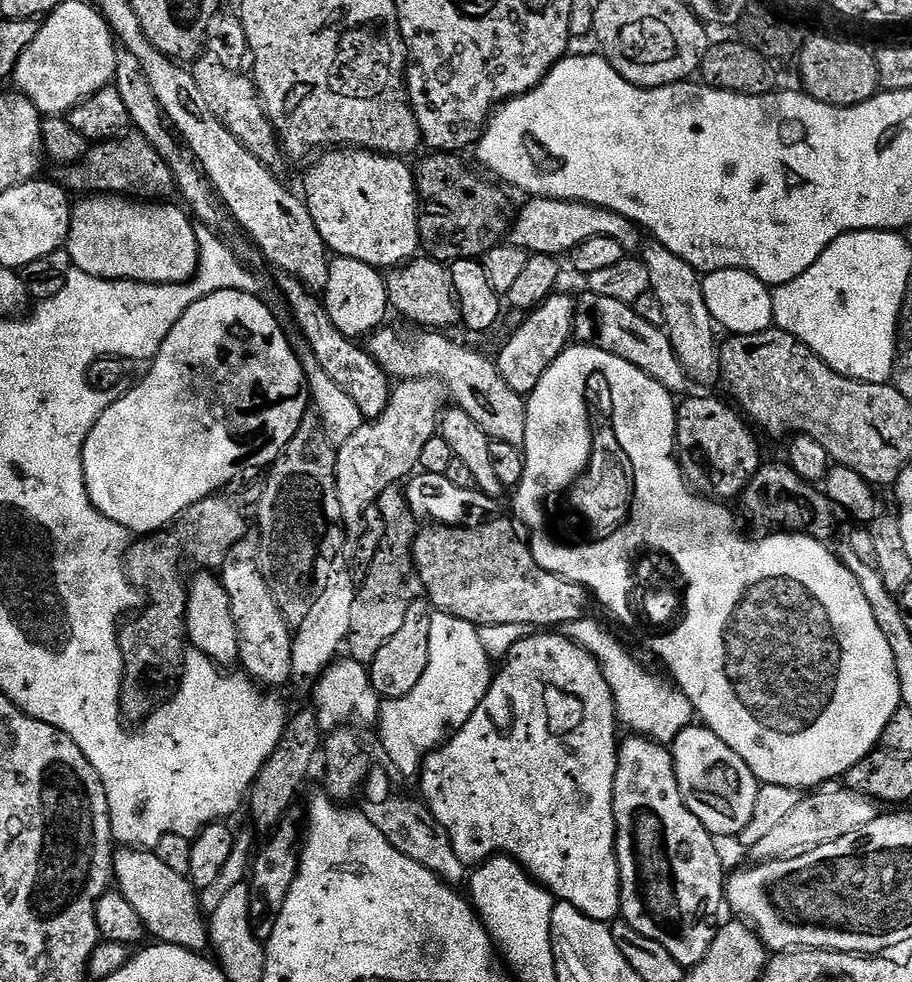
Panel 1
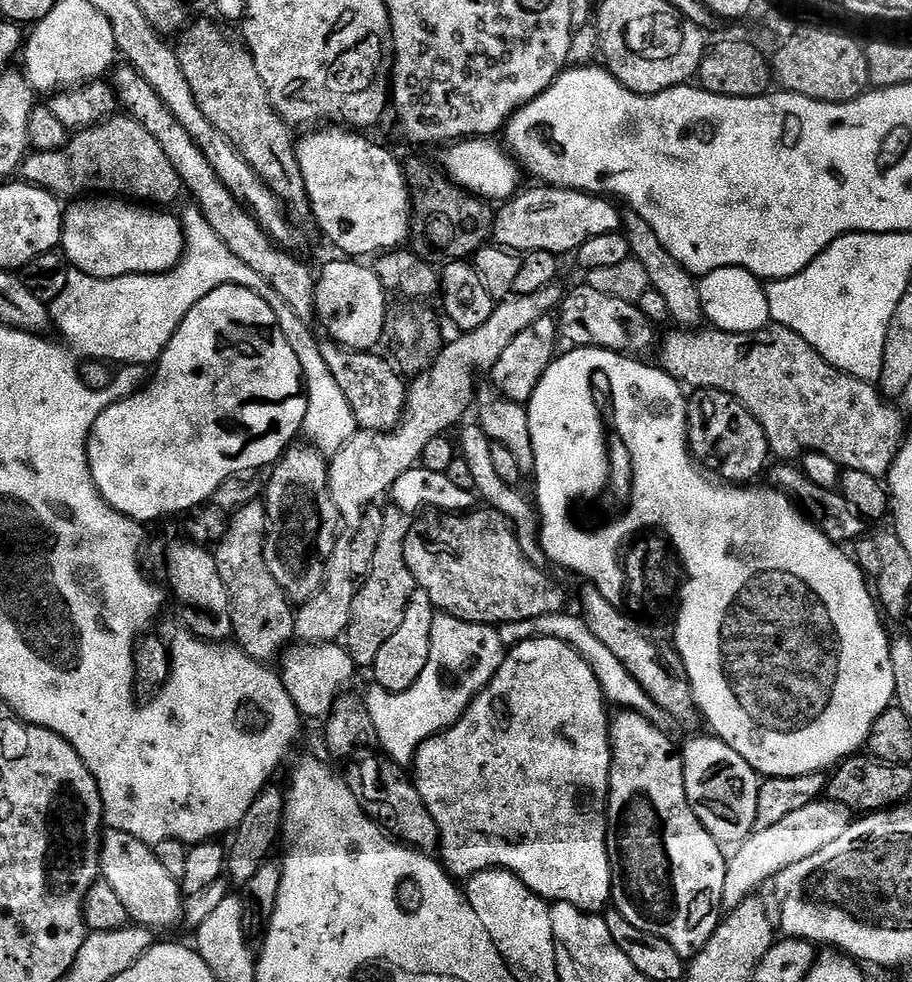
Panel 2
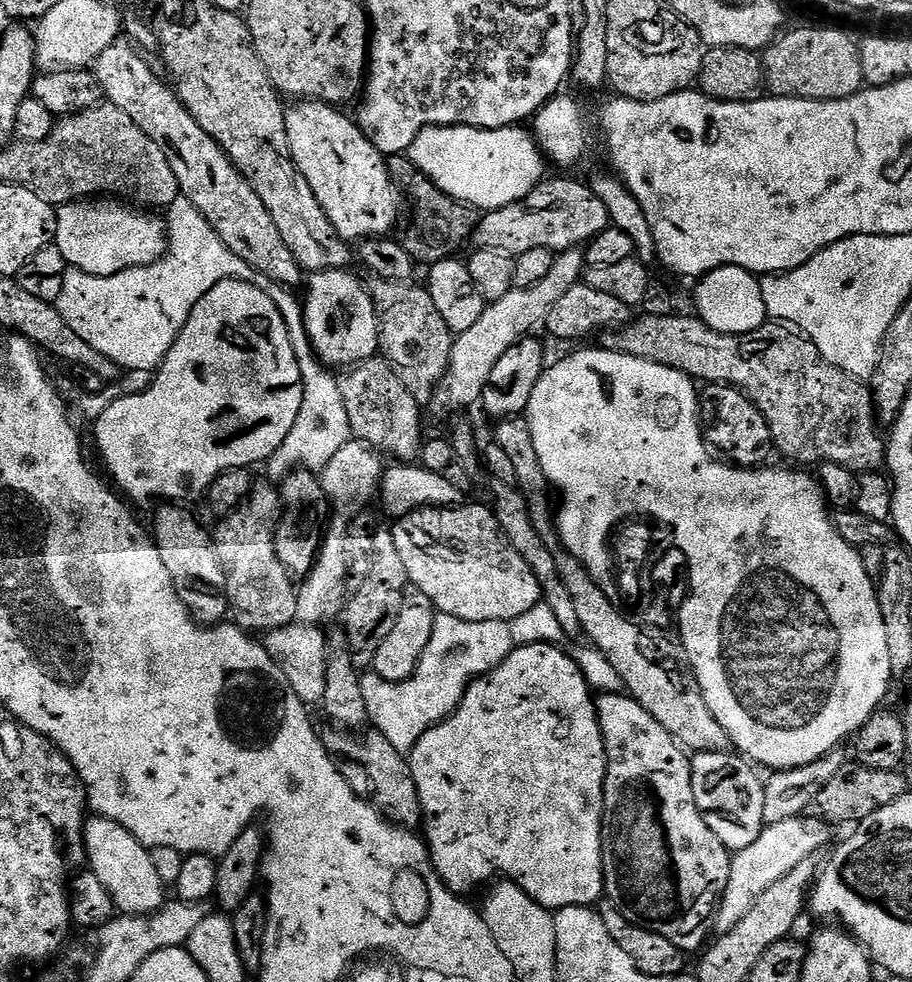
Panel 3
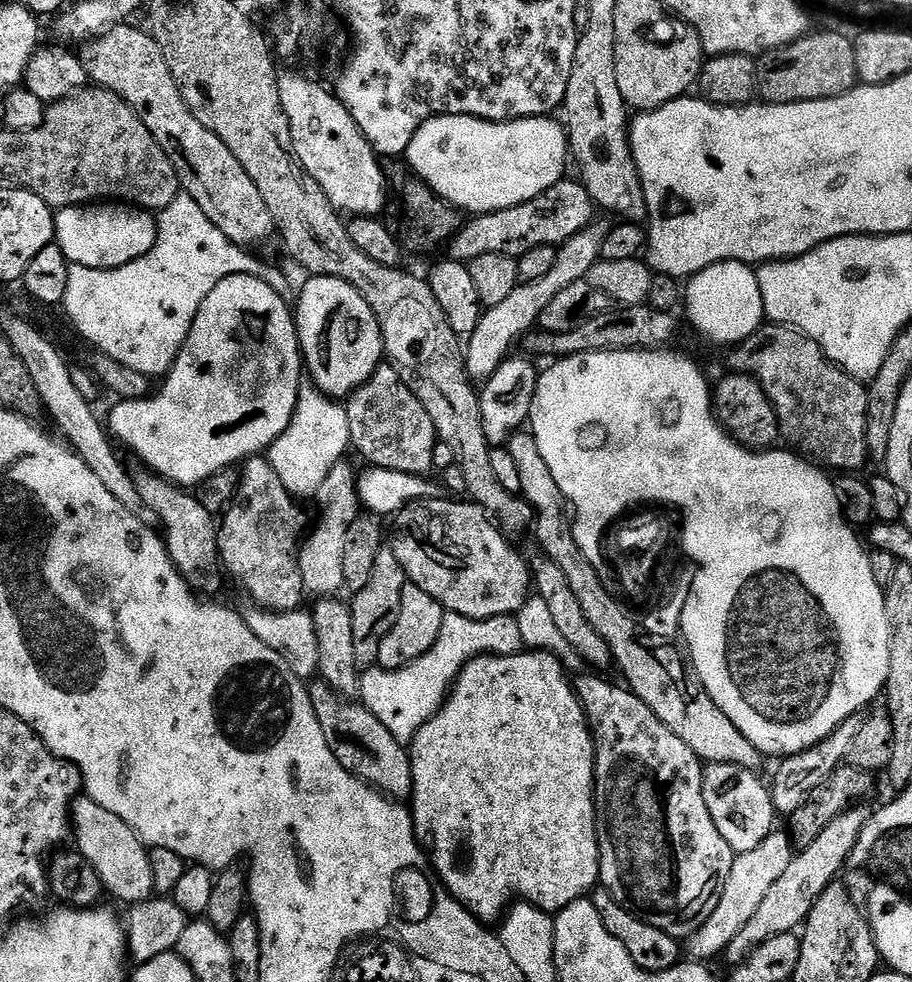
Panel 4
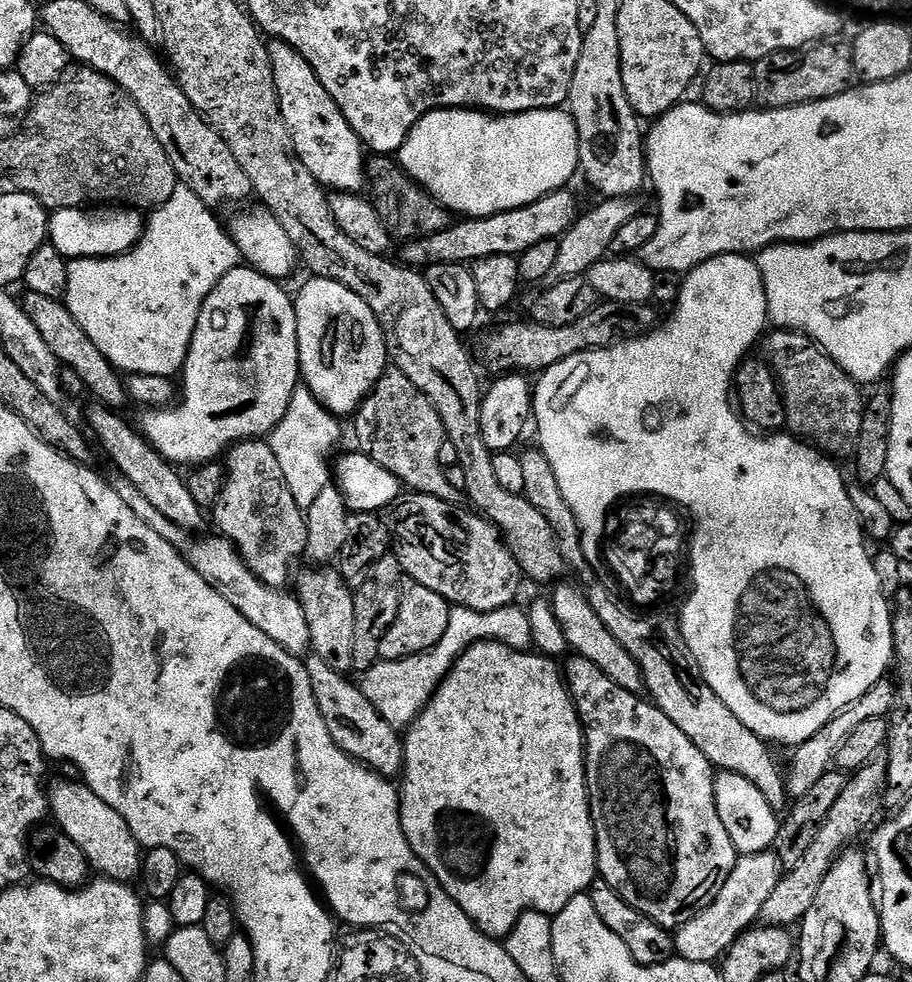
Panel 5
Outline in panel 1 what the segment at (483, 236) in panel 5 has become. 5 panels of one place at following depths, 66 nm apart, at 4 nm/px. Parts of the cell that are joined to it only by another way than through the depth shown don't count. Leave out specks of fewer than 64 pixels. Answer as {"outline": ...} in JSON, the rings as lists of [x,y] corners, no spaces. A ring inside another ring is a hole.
{"outline":[[[541,196],[531,197],[523,202],[525,204],[521,208],[519,205],[512,222],[510,243],[524,249],[529,254],[546,254],[547,256],[560,258],[563,257],[563,252],[564,255],[571,253],[572,248],[578,246],[578,242],[586,242],[586,238],[602,238],[603,236],[614,238],[618,242],[618,246],[622,246],[625,254],[636,254],[641,251],[641,229],[630,218],[626,218],[614,210],[596,208],[593,204],[583,204],[573,200],[555,200],[554,198],[542,198]]]}

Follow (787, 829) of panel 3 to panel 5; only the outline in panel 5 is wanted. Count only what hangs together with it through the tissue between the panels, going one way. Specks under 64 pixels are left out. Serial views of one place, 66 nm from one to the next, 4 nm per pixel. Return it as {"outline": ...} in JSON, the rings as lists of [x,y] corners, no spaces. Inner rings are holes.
{"outline":[[[762,850],[753,856],[741,855],[716,895],[685,924],[675,929],[676,956],[686,962],[716,964],[729,946],[760,920],[762,906],[766,906],[766,898],[774,894],[774,886],[781,875],[780,862],[771,851]]]}

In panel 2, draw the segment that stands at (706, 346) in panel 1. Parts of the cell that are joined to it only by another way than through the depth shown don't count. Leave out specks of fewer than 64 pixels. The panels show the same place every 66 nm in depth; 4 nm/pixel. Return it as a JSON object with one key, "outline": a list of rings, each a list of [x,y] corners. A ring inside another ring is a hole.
{"outline":[[[631,210],[623,213],[622,231],[625,238],[628,239],[628,245],[632,251],[631,259],[642,262],[647,276],[650,277],[651,288],[658,290],[658,294],[662,294],[662,298],[666,298],[669,317],[673,321],[677,320],[680,323],[677,325],[681,329],[695,329],[699,325],[696,323],[705,319],[697,277],[687,272],[676,261],[674,254],[670,254],[670,250],[666,250],[662,246],[662,242],[658,242],[658,234],[654,234],[654,230],[650,230],[650,222],[646,222],[638,213]]]}

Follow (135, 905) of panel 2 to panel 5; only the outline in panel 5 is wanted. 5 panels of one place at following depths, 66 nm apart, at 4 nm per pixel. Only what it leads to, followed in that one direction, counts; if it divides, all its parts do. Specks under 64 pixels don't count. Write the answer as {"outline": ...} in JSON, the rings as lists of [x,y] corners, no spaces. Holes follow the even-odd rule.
{"outline":[[[64,780],[61,784],[51,785],[48,792],[48,803],[50,805],[50,816],[55,827],[62,829],[86,854],[89,865],[96,868],[101,877],[109,880],[122,880],[132,882],[139,877],[140,862],[142,859],[142,849],[139,842],[130,834],[130,826],[126,826],[126,818],[118,814],[118,810],[113,810],[111,806],[106,806],[94,790],[90,790],[87,784],[72,780]]]}

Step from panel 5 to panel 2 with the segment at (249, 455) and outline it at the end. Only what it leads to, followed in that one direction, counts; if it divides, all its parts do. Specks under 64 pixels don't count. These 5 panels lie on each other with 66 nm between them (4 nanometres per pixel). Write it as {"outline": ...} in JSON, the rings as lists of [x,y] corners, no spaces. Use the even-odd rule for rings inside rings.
{"outline":[[[263,503],[247,504],[231,513],[224,536],[215,545],[218,574],[226,582],[232,607],[232,636],[235,643],[250,658],[272,662],[289,647],[296,634],[296,614],[293,601],[274,582],[274,574],[266,570],[264,539],[268,533],[268,512]]]}

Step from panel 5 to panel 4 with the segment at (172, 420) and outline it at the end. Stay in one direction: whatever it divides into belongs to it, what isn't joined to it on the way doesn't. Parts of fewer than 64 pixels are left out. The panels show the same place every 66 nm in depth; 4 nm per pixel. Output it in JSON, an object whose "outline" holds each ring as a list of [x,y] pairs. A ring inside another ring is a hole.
{"outline":[[[253,274],[245,276],[233,275],[218,282],[208,294],[206,302],[198,310],[194,322],[190,326],[190,334],[186,334],[186,342],[178,354],[178,358],[173,362],[171,370],[163,377],[164,385],[155,394],[149,395],[147,400],[120,400],[112,408],[108,420],[106,416],[106,428],[111,439],[115,441],[121,449],[129,448],[136,456],[141,456],[145,460],[147,467],[155,472],[157,476],[163,476],[171,484],[179,484],[185,490],[195,489],[210,474],[214,474],[223,468],[231,468],[239,465],[252,456],[267,453],[268,449],[275,442],[283,431],[290,426],[290,420],[294,417],[295,404],[299,398],[299,384],[302,377],[302,353],[300,350],[300,338],[296,334],[296,321],[293,309],[290,304],[283,300],[264,281],[260,281]]]}

